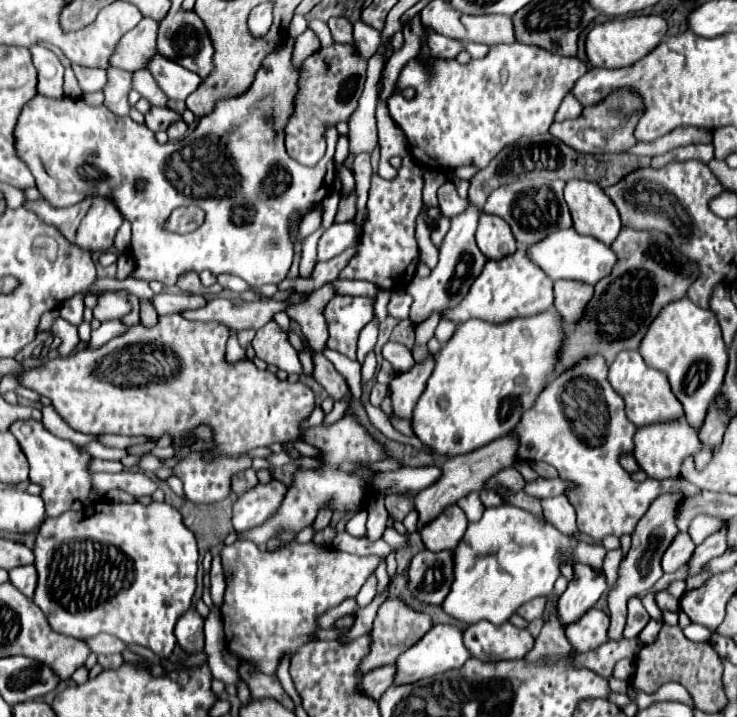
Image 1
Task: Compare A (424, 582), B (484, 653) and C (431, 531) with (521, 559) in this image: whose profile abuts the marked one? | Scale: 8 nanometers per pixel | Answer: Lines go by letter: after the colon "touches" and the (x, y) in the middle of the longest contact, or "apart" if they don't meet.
A: touches (452, 577)
B: touches (489, 622)
C: touches (461, 537)

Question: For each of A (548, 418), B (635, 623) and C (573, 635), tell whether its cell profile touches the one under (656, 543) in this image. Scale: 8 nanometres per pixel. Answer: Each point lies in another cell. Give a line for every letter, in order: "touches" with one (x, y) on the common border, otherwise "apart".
A: touches (654, 500)
B: touches (626, 613)
C: touches (608, 627)

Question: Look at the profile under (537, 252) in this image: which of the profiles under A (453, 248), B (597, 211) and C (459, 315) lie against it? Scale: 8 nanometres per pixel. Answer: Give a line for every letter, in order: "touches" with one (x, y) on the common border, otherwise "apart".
A: apart
B: touches (591, 236)
C: touches (538, 265)

